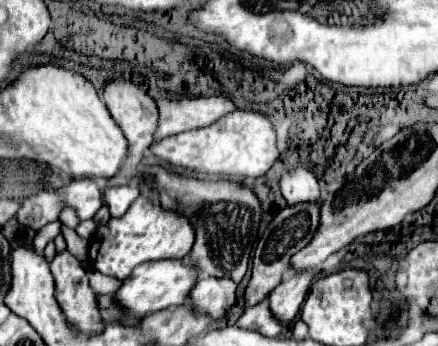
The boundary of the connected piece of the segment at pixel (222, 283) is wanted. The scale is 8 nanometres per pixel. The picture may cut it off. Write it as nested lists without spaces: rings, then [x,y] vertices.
[[[201,277],[191,291],[191,305],[199,311],[211,313],[213,319],[221,319],[227,307],[235,303],[237,283],[227,277]]]

